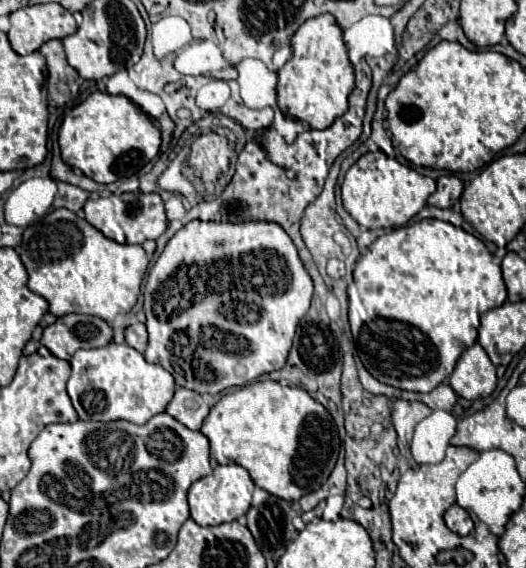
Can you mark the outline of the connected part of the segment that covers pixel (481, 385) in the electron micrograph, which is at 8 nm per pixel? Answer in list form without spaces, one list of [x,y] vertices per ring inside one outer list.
[[[479,343],[463,351],[449,379],[453,391],[469,401],[489,397],[497,385],[495,367]]]

